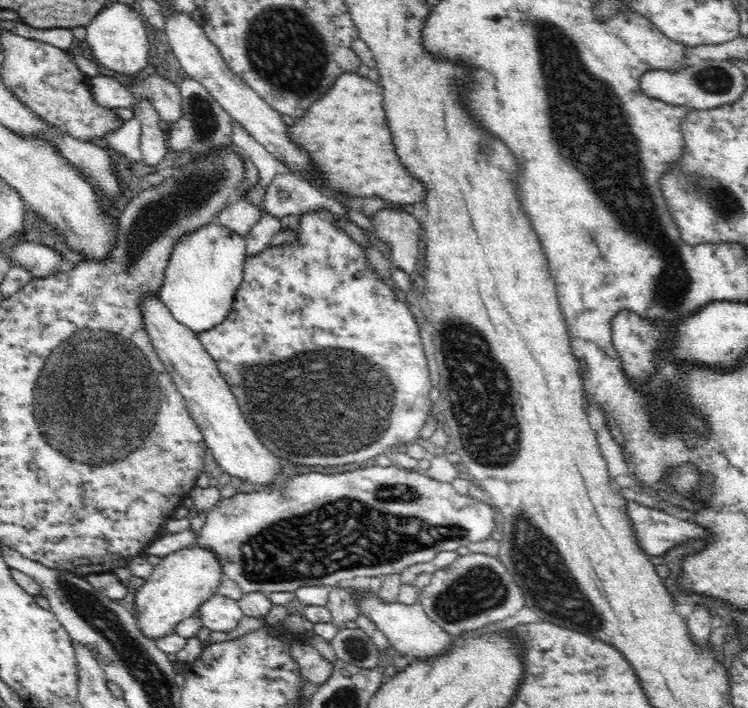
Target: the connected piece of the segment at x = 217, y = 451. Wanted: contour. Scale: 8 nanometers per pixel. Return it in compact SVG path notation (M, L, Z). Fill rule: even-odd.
M156 294L142 296L140 311L144 317L144 327L150 335L151 348L158 353L167 376L183 396L187 410L191 411L191 418L194 418L194 423L200 429L206 447L214 455L218 466L226 474L240 478L243 484L269 481L282 464L263 446L254 429L249 426L231 387L222 377L217 362L200 344L201 339L193 330L178 322Z

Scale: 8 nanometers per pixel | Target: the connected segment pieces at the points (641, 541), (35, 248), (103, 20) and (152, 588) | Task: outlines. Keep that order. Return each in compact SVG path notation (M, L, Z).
M632 500L625 504L625 516L633 530L635 542L651 558L664 556L674 546L680 546L682 538L694 538L694 534L698 534L690 522L674 518L666 512L658 512L658 509L648 508Z
M21 239L12 251L6 253L9 266L27 268L34 277L43 278L44 275L61 271L62 255L45 244Z
M110 2L86 24L86 44L94 56L94 62L99 62L116 72L127 76L138 76L153 67L153 61L148 56L150 50L146 26L140 12L132 5L121 2Z
M187 546L162 557L152 576L136 592L136 623L147 640L159 639L172 634L176 624L195 616L202 602L214 596L220 580L225 578L213 552Z

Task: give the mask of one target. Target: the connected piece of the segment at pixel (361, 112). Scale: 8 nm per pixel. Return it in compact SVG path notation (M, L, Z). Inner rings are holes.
M355 72L336 76L332 88L308 108L306 118L290 126L287 140L303 150L309 160L308 176L304 180L323 186L335 196L380 196L398 206L416 204L426 198L424 183L410 175L396 155L382 96L382 88L368 77Z

